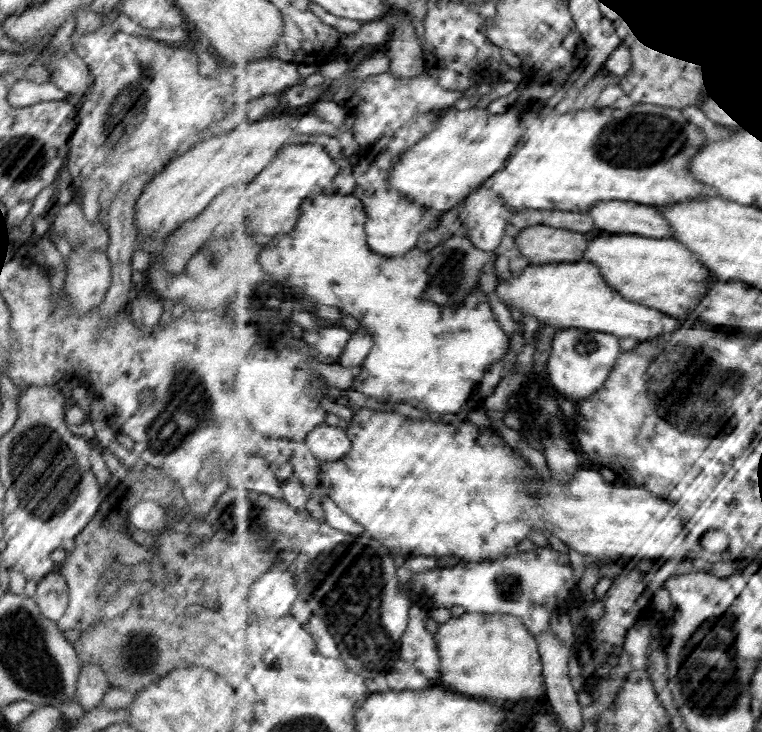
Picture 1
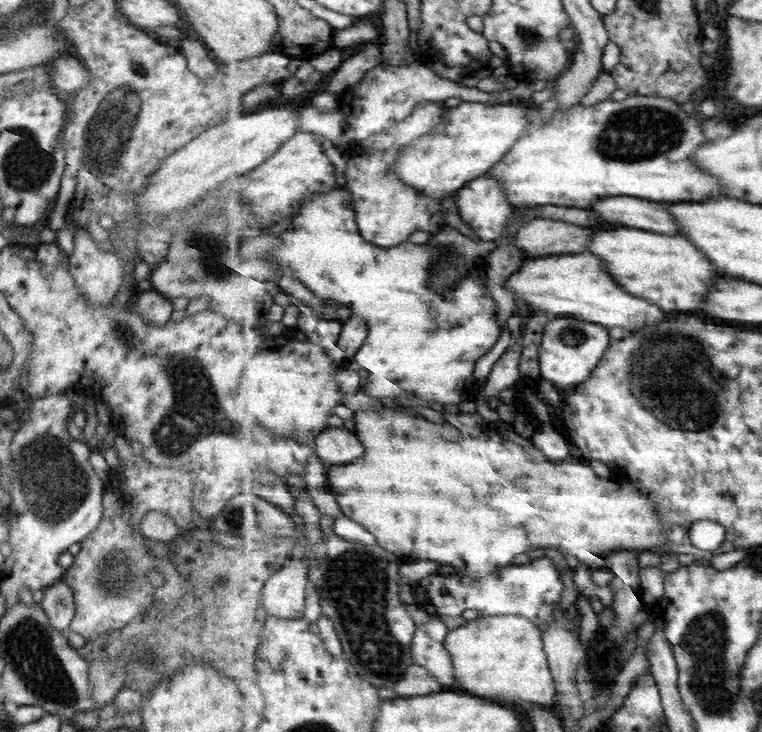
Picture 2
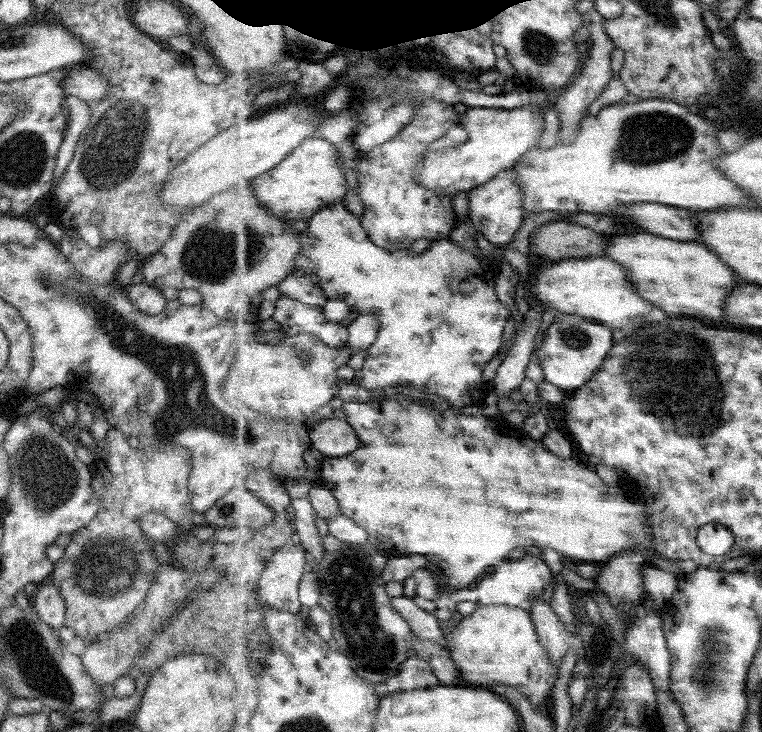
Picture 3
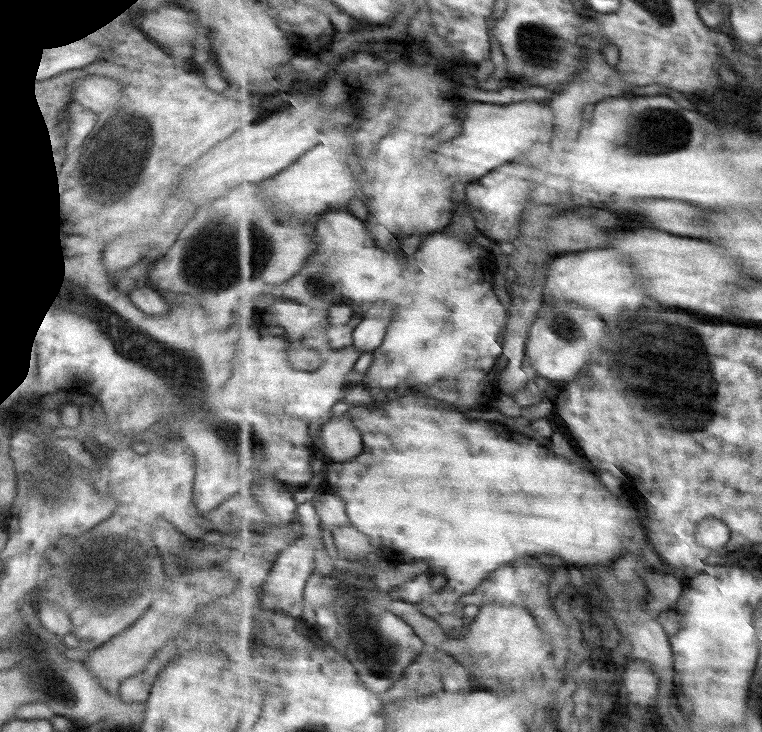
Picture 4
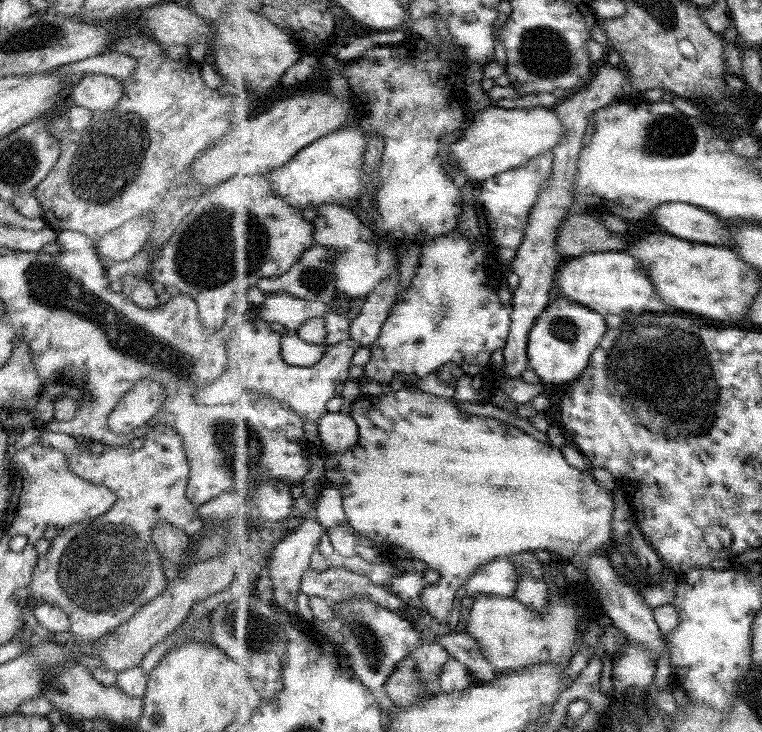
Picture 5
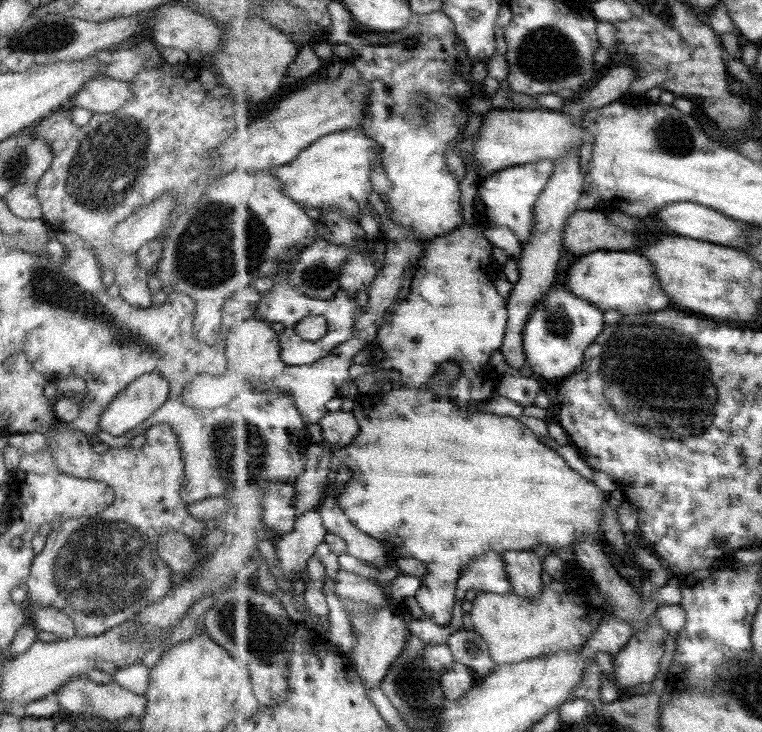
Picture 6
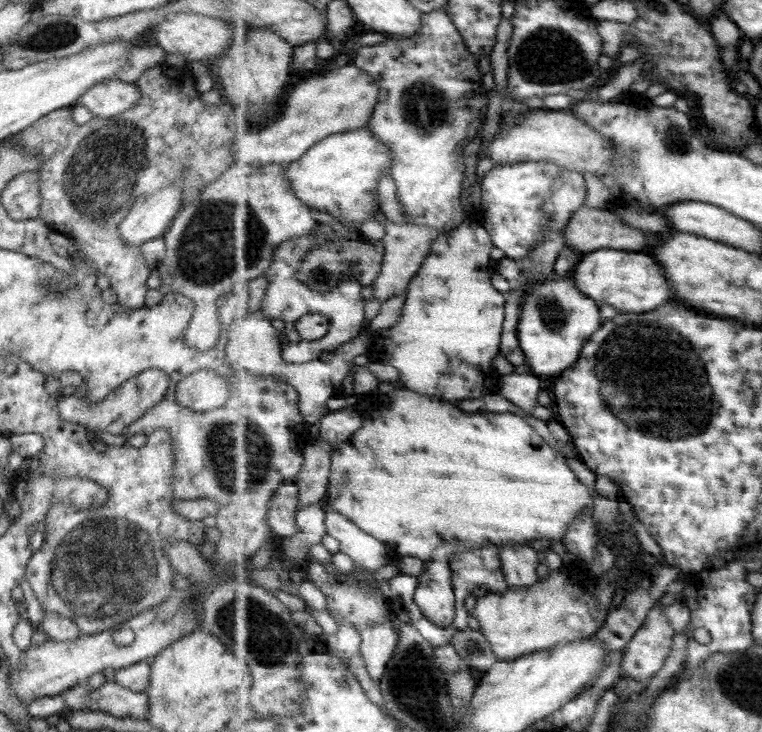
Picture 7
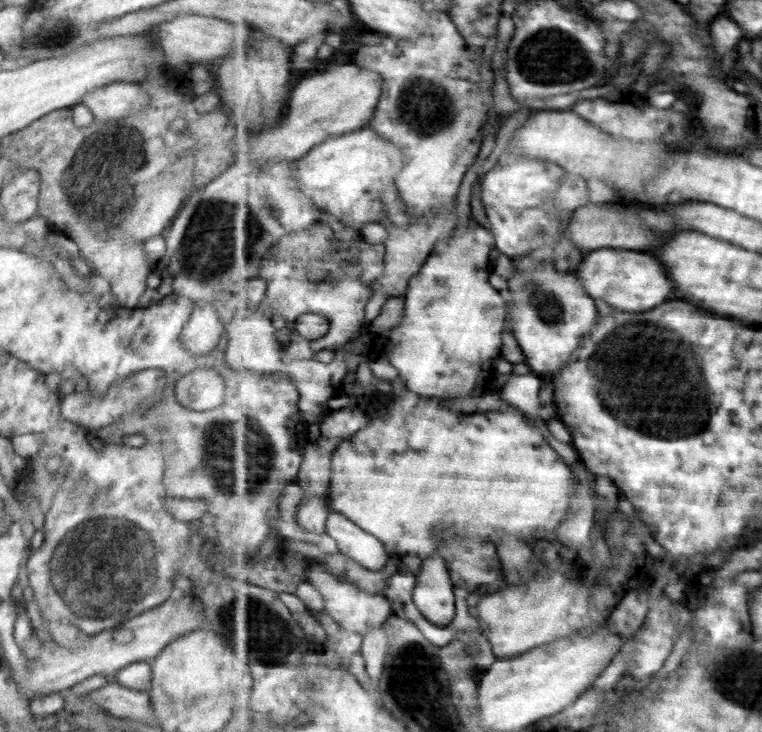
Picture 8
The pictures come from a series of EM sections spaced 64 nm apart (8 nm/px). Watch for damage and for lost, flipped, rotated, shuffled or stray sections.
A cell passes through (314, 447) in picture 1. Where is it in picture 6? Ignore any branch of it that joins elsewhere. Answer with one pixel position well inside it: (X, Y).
(338, 429)

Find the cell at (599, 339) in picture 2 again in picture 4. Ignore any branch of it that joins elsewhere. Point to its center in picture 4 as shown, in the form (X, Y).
(562, 343)

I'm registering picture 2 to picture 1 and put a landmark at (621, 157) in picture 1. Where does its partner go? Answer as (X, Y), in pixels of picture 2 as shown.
(614, 151)

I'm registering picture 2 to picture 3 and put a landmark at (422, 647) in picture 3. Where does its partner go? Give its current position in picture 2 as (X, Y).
(429, 653)

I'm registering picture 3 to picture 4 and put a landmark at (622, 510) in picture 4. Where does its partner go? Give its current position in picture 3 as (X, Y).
(618, 505)

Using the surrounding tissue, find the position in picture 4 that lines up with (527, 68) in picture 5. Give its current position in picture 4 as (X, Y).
(523, 63)

